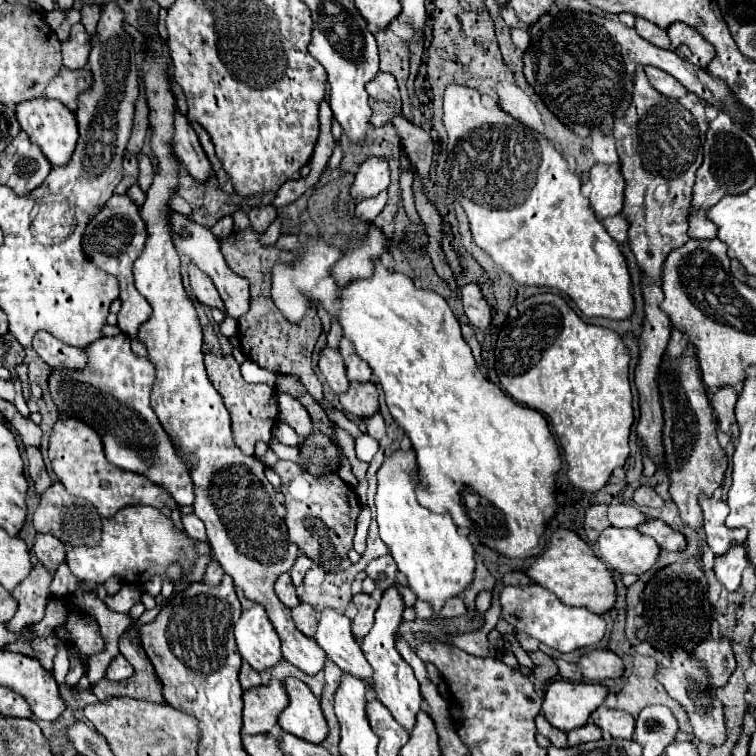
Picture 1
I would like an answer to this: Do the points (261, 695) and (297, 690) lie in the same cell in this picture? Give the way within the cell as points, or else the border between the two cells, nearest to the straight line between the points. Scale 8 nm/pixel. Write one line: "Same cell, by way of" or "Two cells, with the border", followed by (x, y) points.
Two cells, with the border (278, 728), (277, 723), (279, 715), (286, 709), (286, 706), (289, 704), (289, 696), (287, 695), (284, 681)

